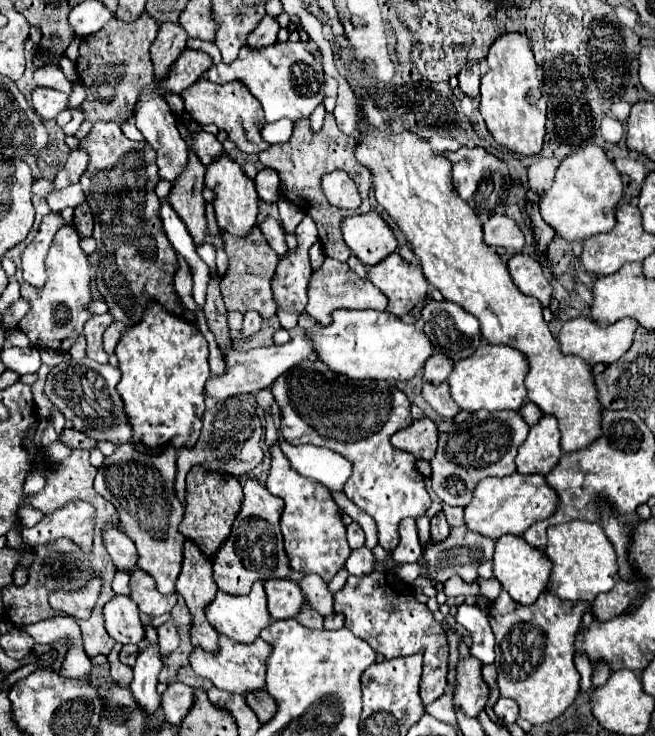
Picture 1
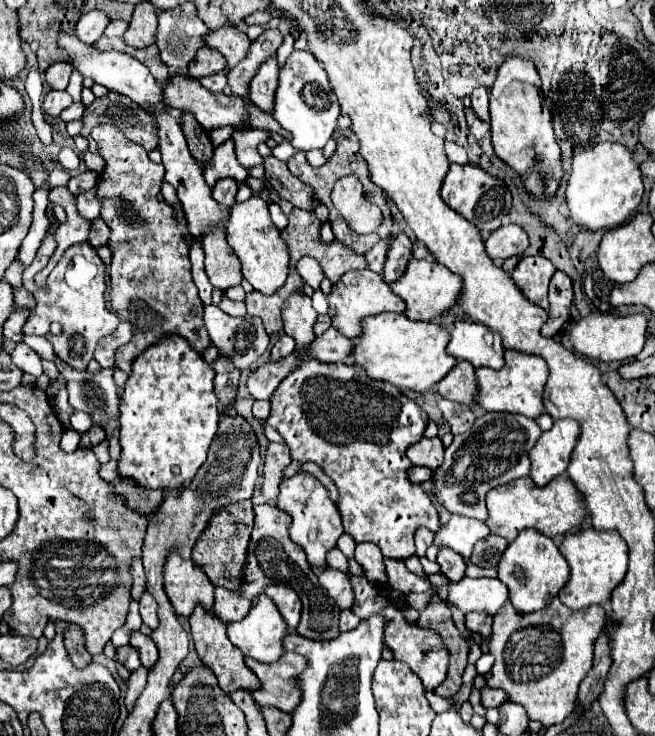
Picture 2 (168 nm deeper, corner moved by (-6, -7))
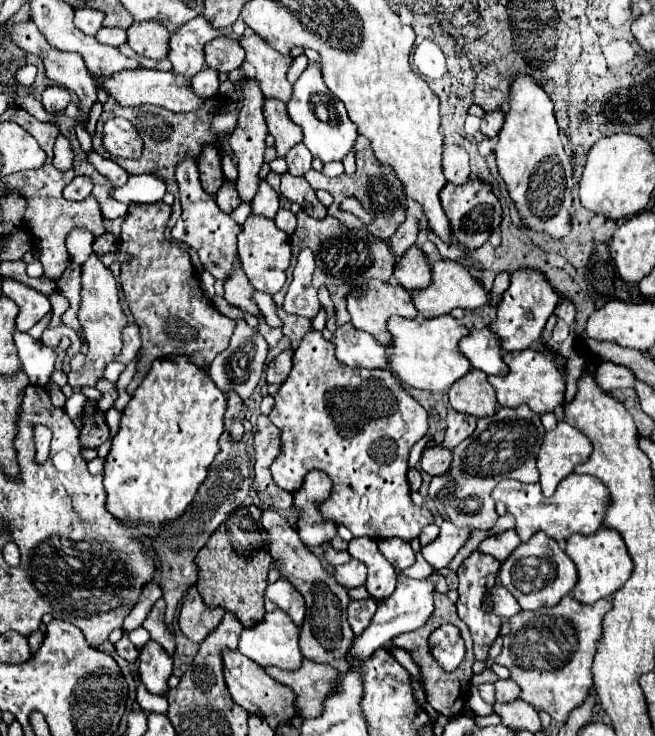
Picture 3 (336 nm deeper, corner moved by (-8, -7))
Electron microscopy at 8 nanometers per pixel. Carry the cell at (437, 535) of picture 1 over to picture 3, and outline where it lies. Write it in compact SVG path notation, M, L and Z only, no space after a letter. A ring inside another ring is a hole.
M474 551L458 567L458 579L460 579L460 585L458 585L458 595L460 597L458 597L458 603L456 603L458 617L470 627L470 633L472 633L472 639L474 639L474 655L480 661L488 659L490 645L496 641L496 637L500 633L500 625L502 625L502 619L498 615L482 609L488 591L498 583L498 571L500 571L500 561L482 553L482 551Z

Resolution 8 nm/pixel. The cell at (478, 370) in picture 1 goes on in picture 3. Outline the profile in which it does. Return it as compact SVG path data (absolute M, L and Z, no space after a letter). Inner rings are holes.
M524 349L524 351L510 351L504 353L504 361L510 367L510 373L506 377L490 377L490 385L496 391L498 403L502 407L518 407L526 403L534 413L542 415L548 411L554 411L558 405L564 403L564 393L566 393L566 383L562 371L552 363L546 353L536 349Z

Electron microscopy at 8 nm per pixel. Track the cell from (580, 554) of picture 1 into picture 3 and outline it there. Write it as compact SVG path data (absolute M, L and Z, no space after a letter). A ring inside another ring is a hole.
M602 527L592 535L572 535L566 543L566 555L576 563L578 569L578 583L572 591L572 597L576 597L582 603L610 599L630 579L634 569L634 563L626 551L622 535L608 527Z

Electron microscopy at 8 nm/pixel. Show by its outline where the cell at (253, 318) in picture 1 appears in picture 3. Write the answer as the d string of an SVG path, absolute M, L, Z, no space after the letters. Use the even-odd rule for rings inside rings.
M236 321L236 329L230 339L230 347L214 359L214 363L208 369L208 375L212 377L212 381L216 383L216 387L222 393L234 391L240 399L246 401L254 393L254 389L262 377L266 355L268 355L268 343L264 341L264 337L260 333L254 333L246 321Z

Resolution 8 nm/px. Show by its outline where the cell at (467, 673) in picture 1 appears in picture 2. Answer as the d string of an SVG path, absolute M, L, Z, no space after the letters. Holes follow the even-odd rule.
M486 685L480 693L482 693L482 695L480 695L480 701L482 701L482 705L484 705L486 709L490 709L490 707L500 707L500 703L504 703L504 701L506 701L504 691L490 689L488 685Z

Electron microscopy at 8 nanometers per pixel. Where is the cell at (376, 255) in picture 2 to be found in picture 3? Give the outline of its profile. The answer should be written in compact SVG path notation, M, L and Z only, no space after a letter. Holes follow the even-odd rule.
M408 217L400 227L398 231L394 233L394 237L390 237L390 247L394 247L394 255L404 255L408 251L408 247L412 247L416 243L416 237L418 237L418 231L420 231L420 221L416 217Z

